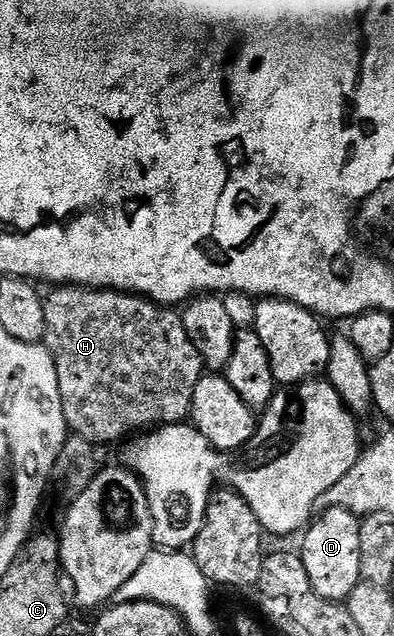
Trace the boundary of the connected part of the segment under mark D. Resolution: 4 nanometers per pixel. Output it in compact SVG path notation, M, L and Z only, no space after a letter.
M327 509L320 515L321 521L314 520L303 533L305 538L299 546L303 567L307 567L307 579L311 579L311 587L315 587L320 597L345 603L348 602L351 591L362 584L359 567L361 521L358 514L349 513L346 509Z

